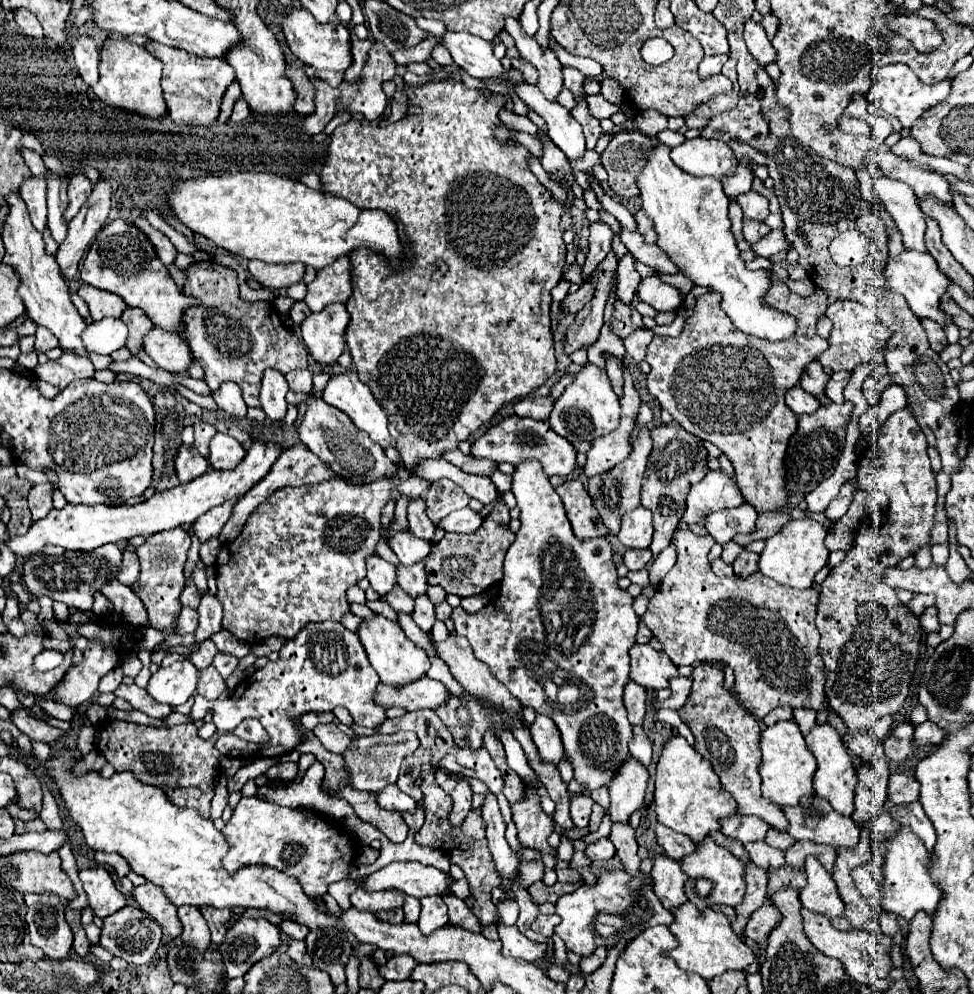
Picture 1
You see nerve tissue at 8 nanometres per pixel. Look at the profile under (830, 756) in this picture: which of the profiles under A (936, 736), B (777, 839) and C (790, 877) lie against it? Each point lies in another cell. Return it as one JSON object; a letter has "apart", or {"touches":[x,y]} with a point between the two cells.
{"A":"apart","B":"apart","C":"apart"}

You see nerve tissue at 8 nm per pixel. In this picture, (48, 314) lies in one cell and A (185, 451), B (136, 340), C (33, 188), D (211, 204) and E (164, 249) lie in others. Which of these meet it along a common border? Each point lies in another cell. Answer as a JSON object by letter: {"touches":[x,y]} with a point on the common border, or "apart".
{"A":"apart","B":"apart","C":{"touches":[28,212]},"D":"apart","E":"apart"}

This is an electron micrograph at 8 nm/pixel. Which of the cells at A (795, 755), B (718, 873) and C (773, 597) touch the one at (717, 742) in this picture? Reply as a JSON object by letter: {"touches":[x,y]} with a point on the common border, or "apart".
{"A":{"touches":[760,775]},"B":"apart","C":{"touches":[744,707]}}

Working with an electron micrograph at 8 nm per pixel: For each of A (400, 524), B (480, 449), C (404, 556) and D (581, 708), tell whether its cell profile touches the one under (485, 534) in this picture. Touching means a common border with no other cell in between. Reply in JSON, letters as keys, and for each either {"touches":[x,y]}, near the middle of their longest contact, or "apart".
{"A":"apart","B":"apart","C":{"touches":[428,553]},"D":{"touches":[503,559]}}

